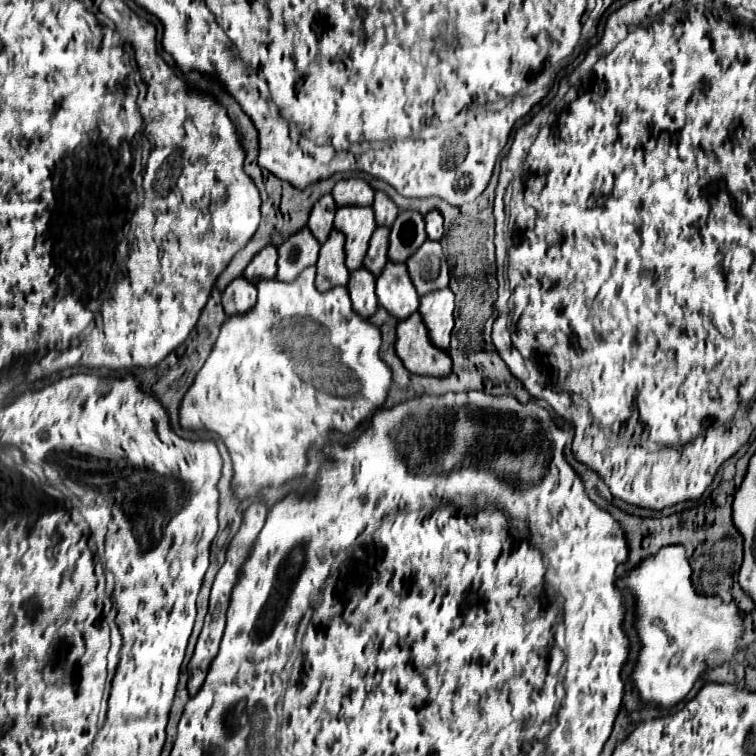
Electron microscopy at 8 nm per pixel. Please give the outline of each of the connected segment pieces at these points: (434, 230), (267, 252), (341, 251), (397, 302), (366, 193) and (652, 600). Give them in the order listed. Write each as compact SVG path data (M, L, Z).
M431 209L425 215L425 223L427 223L427 235L429 235L429 239L439 241L441 235L443 235L443 217L441 217L441 213L437 209Z
M267 245L265 249L261 249L247 265L245 269L245 277L251 283L257 283L261 279L271 279L277 273L277 249L273 245Z
M333 229L319 251L315 285L319 291L327 291L337 285L347 285L347 281L349 269L345 265L345 237L341 231Z
M393 261L385 263L383 273L377 277L377 299L379 299L379 305L383 305L397 319L405 319L419 309L419 295L415 291L415 285L409 277L405 263L393 263Z
M363 179L339 181L333 187L331 195L337 205L371 205L373 203L373 189Z
M681 543L663 545L655 555L641 559L629 573L617 579L617 585L619 589L629 589L635 597L633 625L635 625L641 649L639 649L631 679L643 703L653 703L663 709L677 705L681 699L685 699L685 695L693 689L693 685L705 671L723 667L737 653L737 643L745 631L745 613L739 611L735 603L725 603L717 595L709 597L709 595L697 593L693 583L693 569L685 553L685 547Z

